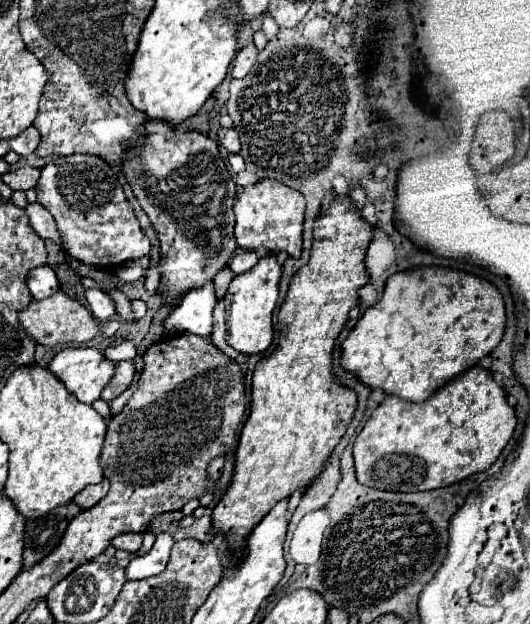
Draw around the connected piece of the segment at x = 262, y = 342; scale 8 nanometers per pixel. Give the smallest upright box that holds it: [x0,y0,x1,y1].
[226,254,282,354]

